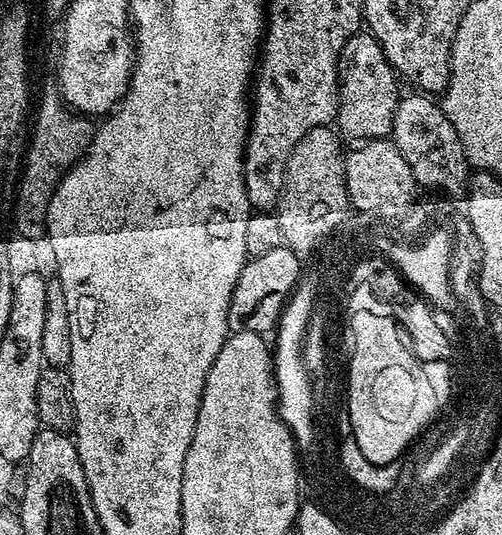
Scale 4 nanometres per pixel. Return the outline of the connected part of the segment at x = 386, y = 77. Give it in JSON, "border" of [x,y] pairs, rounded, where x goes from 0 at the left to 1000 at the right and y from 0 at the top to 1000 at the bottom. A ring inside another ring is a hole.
{"border":[[[735,58],[699,64],[675,99],[675,209],[671,241],[699,267],[777,258],[783,215],[795,198],[799,168],[787,129],[767,110],[759,80]]]}

